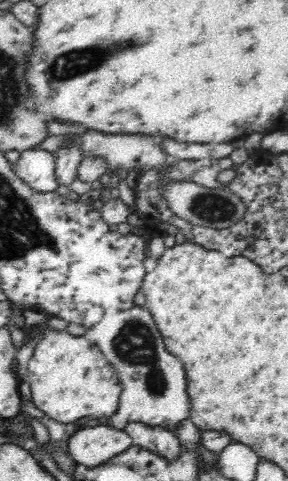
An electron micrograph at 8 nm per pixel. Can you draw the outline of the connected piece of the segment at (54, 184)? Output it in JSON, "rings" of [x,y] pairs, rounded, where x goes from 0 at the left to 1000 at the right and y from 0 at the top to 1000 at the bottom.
{"rings":[[[160,308],[76,314],[52,337],[69,368],[132,395],[177,397],[201,391],[194,320]]]}

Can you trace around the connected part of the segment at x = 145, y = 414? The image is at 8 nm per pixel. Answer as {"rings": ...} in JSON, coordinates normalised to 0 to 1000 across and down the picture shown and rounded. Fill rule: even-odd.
{"rings":[[[465,632],[451,644],[361,657],[347,674],[306,682],[299,701],[340,711],[424,786],[431,815],[403,857],[385,861],[389,888],[424,894],[448,877],[486,875],[521,884],[576,884],[608,894],[615,877],[660,867],[639,753],[583,728],[521,636]]]}

